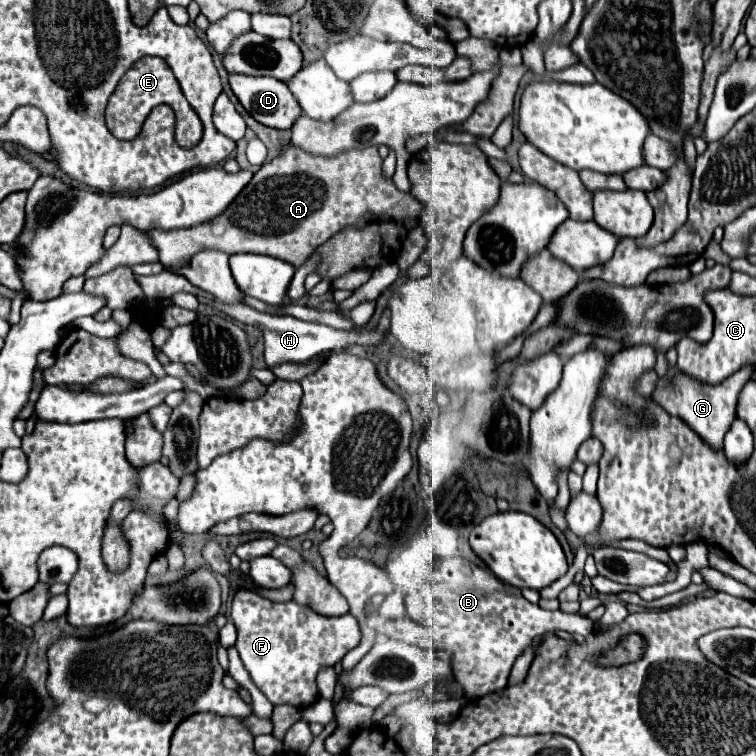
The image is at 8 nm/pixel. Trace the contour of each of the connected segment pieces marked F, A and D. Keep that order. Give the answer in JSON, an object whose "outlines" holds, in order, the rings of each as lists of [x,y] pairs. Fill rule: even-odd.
{"outlines":[[[[240,588],[232,596],[232,622],[238,630],[236,648],[252,682],[272,704],[310,706],[318,698],[316,674],[322,666],[334,666],[348,650],[358,646],[360,628],[354,616],[336,618],[318,616],[290,602],[270,602],[248,588]]],[[[286,148],[272,162],[262,164],[262,168],[250,180],[248,188],[244,188],[240,196],[228,206],[228,210],[216,220],[194,226],[194,228],[184,228],[184,230],[168,230],[168,232],[150,230],[148,234],[160,252],[160,260],[170,270],[178,270],[184,264],[188,264],[188,260],[192,260],[196,252],[202,252],[202,248],[216,248],[220,252],[228,252],[228,256],[242,254],[242,252],[268,254],[284,262],[290,262],[294,266],[300,266],[306,262],[306,258],[312,254],[316,246],[326,242],[344,226],[360,222],[366,214],[372,214],[374,218],[392,216],[396,220],[400,218],[418,220],[422,212],[424,212],[424,204],[420,204],[420,200],[416,200],[410,192],[398,190],[394,180],[384,176],[378,148],[350,150],[334,158],[322,158],[322,156],[316,158],[312,154],[302,152],[300,148]]],[[[230,74],[230,88],[242,102],[242,106],[250,112],[254,120],[258,120],[264,126],[288,130],[292,124],[302,116],[302,108],[298,100],[292,96],[288,86],[276,78],[260,78],[260,76],[244,76],[244,74]]]]}

